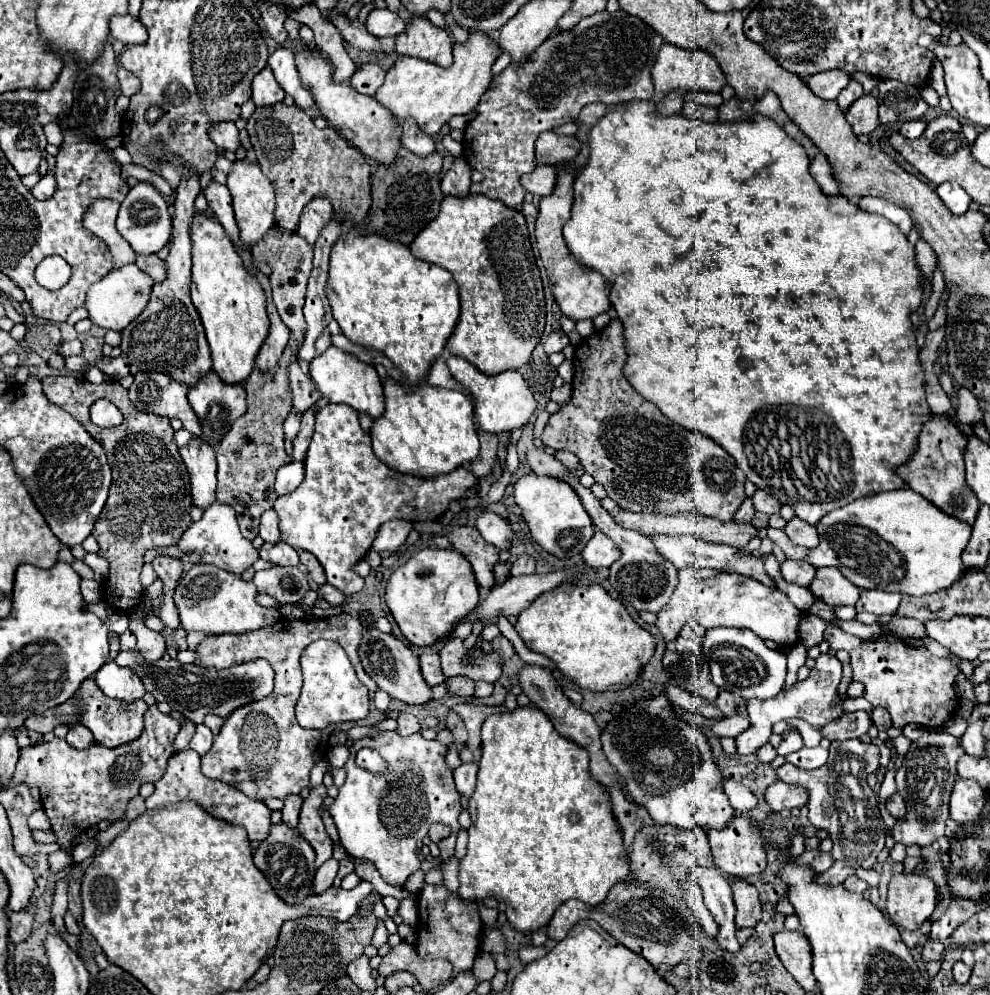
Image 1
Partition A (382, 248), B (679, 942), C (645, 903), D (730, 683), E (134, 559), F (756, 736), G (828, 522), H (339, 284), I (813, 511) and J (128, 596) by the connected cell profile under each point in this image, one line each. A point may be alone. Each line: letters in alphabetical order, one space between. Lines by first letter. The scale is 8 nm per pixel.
A H
B C
D
E J
F
G
I

